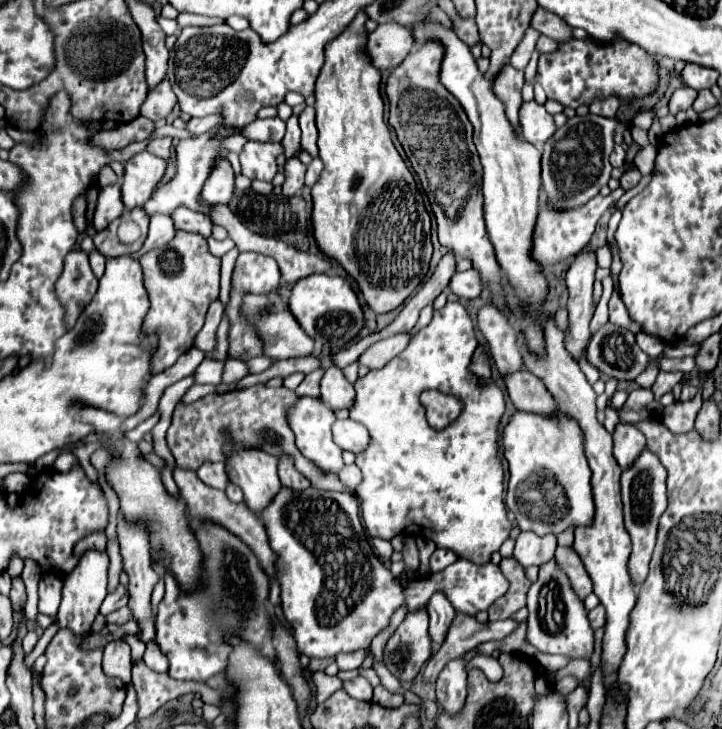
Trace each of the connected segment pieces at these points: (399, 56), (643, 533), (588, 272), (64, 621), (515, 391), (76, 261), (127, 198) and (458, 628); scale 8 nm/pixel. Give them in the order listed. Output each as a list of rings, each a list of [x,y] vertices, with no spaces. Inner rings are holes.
[[[380,24],[374,32],[370,32],[366,52],[370,54],[372,64],[378,70],[384,70],[400,66],[414,46],[416,40],[412,28],[402,24]]]
[[[644,450],[638,460],[622,474],[622,504],[624,504],[624,526],[632,538],[632,556],[630,556],[630,574],[636,586],[640,586],[648,574],[650,556],[656,544],[658,518],[666,510],[666,472],[660,460]]]
[[[584,250],[576,254],[568,276],[566,284],[570,290],[568,298],[568,320],[570,320],[570,332],[566,336],[566,350],[578,360],[588,344],[590,330],[588,324],[594,314],[592,306],[592,284],[594,284],[594,274],[598,270],[596,264],[596,252],[594,250]]]
[[[90,548],[80,556],[80,564],[76,564],[76,568],[72,568],[70,574],[62,576],[62,602],[58,608],[58,624],[62,628],[70,628],[74,634],[88,634],[92,628],[92,622],[98,614],[98,608],[102,604],[102,600],[106,598],[108,590],[108,554],[106,550],[98,550],[98,548]]]
[[[528,370],[510,374],[506,378],[506,388],[510,400],[522,412],[532,412],[542,416],[554,416],[558,412],[554,396],[548,392],[544,382]]]
[[[72,250],[66,254],[64,270],[54,284],[56,298],[66,310],[66,330],[72,330],[80,312],[88,306],[98,290],[98,280],[88,264],[88,254],[82,250]]]
[[[140,152],[126,162],[124,184],[122,184],[122,202],[124,206],[136,208],[142,206],[154,192],[156,184],[164,176],[166,160],[152,156],[150,152]]]
[[[456,612],[452,620],[452,628],[448,628],[448,636],[444,638],[444,644],[440,650],[428,660],[428,666],[424,668],[424,680],[436,682],[440,670],[450,662],[452,658],[464,656],[472,648],[476,648],[480,642],[488,640],[502,640],[508,636],[518,622],[504,620],[504,622],[478,622],[474,616],[464,616],[464,612]]]

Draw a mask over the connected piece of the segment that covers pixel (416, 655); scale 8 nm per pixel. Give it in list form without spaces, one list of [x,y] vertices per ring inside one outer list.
[[[408,612],[396,632],[388,638],[382,654],[388,670],[402,682],[412,682],[424,662],[432,656],[428,634],[428,612]]]

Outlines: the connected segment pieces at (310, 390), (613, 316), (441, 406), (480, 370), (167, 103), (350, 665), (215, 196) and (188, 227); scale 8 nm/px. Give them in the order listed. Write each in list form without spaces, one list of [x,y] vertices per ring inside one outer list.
[[[322,368],[312,372],[312,374],[306,374],[306,378],[302,380],[302,384],[296,388],[296,394],[298,396],[320,396],[320,380],[322,380]]]
[[[614,288],[612,298],[610,298],[610,304],[608,304],[608,306],[610,306],[610,322],[612,322],[612,324],[622,326],[622,328],[628,328],[628,330],[630,330],[630,332],[634,332],[634,334],[642,332],[640,324],[636,324],[636,322],[628,316],[628,310],[624,308],[624,302],[622,302],[622,298],[620,298],[618,288]]]
[[[426,390],[420,400],[426,406],[426,418],[432,428],[448,426],[462,412],[462,404],[458,398],[444,394],[440,396],[438,390]]]
[[[482,344],[476,348],[476,354],[474,354],[474,360],[472,360],[470,370],[476,372],[484,380],[492,380],[492,374],[490,374],[490,358],[488,358],[488,354],[486,354],[486,350],[484,350]]]
[[[164,76],[164,80],[156,88],[152,88],[148,92],[148,98],[140,108],[140,114],[144,118],[150,118],[150,120],[156,122],[156,120],[166,118],[172,112],[172,108],[176,106],[176,102],[178,100],[176,100],[176,96],[174,96],[174,92],[170,88],[168,76]]]
[[[360,649],[353,653],[340,653],[336,657],[336,662],[340,665],[340,671],[358,669],[365,659],[365,651]]]
[[[220,162],[218,166],[214,166],[210,178],[204,184],[204,194],[202,198],[210,204],[228,204],[232,200],[232,192],[234,192],[234,172],[230,162]]]
[[[184,206],[176,208],[176,212],[172,212],[172,220],[174,220],[174,226],[178,230],[198,232],[204,238],[208,238],[212,234],[212,222],[210,222],[210,218],[200,214],[200,212],[194,212],[190,208],[184,208]]]

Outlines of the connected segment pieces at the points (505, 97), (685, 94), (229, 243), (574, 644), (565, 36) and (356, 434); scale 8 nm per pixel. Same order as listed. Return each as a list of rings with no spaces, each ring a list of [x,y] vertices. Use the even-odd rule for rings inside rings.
[[[506,64],[494,80],[494,92],[504,102],[508,122],[512,124],[512,128],[518,134],[520,134],[518,110],[520,110],[520,104],[522,104],[522,86],[524,86],[524,72],[512,68],[510,64]]]
[[[688,86],[678,88],[678,90],[672,94],[670,102],[668,102],[670,114],[676,114],[676,112],[680,112],[680,110],[690,108],[690,106],[692,106],[692,102],[696,100],[696,96],[698,96],[698,92],[696,92],[694,88],[688,88]]]
[[[212,237],[207,239],[208,246],[210,246],[210,252],[214,256],[224,256],[226,252],[235,247],[234,242],[230,238],[226,238],[222,241],[217,241]]]
[[[556,562],[540,566],[538,582],[528,590],[528,642],[540,652],[568,656],[570,660],[590,658],[594,652],[594,630],[586,618],[584,604],[576,598],[568,578],[556,568]]]
[[[538,8],[534,12],[530,26],[540,30],[544,36],[548,36],[560,44],[572,40],[572,28],[568,24],[564,24],[564,20],[560,20],[560,16],[556,16],[544,8]]]
[[[336,420],[332,426],[334,432],[334,442],[342,448],[342,450],[350,450],[354,454],[364,452],[364,448],[368,448],[370,444],[370,436],[368,430],[354,420]]]

